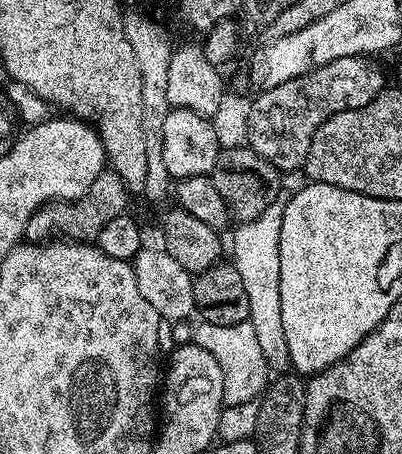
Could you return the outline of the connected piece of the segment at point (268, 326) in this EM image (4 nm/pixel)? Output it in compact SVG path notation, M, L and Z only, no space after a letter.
M279 198L251 222L240 225L233 236L231 262L243 278L243 290L247 290L249 303L248 321L254 327L256 339L270 369L277 374L290 371L287 338L283 335L283 313L279 311L279 230L283 227L285 200Z

